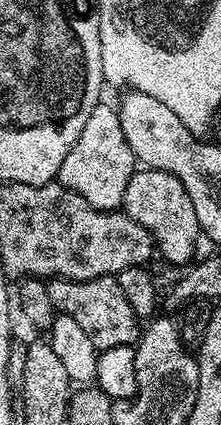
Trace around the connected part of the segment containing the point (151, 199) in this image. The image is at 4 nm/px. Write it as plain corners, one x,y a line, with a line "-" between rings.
137,168
135,175
126,187
122,206
130,219
142,223
150,231
155,248
172,265
188,267
197,260
196,248
202,242
198,215
194,212
194,203
186,195
186,187
174,175
157,169

